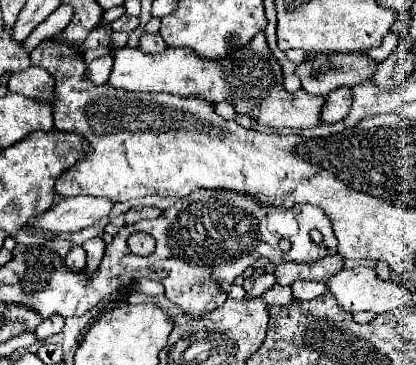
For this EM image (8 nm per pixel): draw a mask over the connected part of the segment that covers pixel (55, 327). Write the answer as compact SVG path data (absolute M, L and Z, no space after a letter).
M53 313L51 317L43 319L43 323L35 329L35 335L37 335L37 339L47 339L47 337L59 333L63 329L63 325L65 325L65 319L59 313Z

